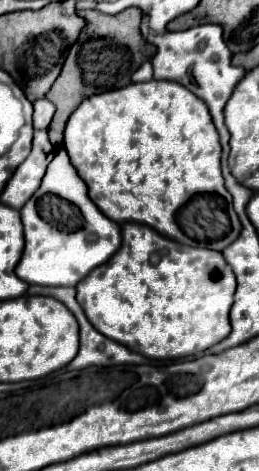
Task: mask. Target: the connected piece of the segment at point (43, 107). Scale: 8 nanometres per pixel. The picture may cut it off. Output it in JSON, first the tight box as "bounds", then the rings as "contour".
{"bounds":[34,98,54,130],"contour":[[[46,98],[42,100],[36,100],[34,102],[34,128],[36,130],[46,130],[52,122],[52,116],[54,116],[54,104]]]}

